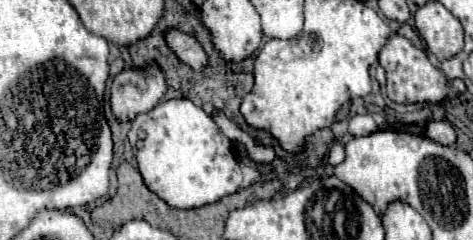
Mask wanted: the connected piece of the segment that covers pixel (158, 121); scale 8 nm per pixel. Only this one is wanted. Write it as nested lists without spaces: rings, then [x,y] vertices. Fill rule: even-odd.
[[[174,98],[160,102],[146,114],[136,116],[128,132],[144,184],[172,208],[198,208],[234,194],[242,184],[242,170],[232,154],[232,142],[220,132],[216,122],[192,100]]]

